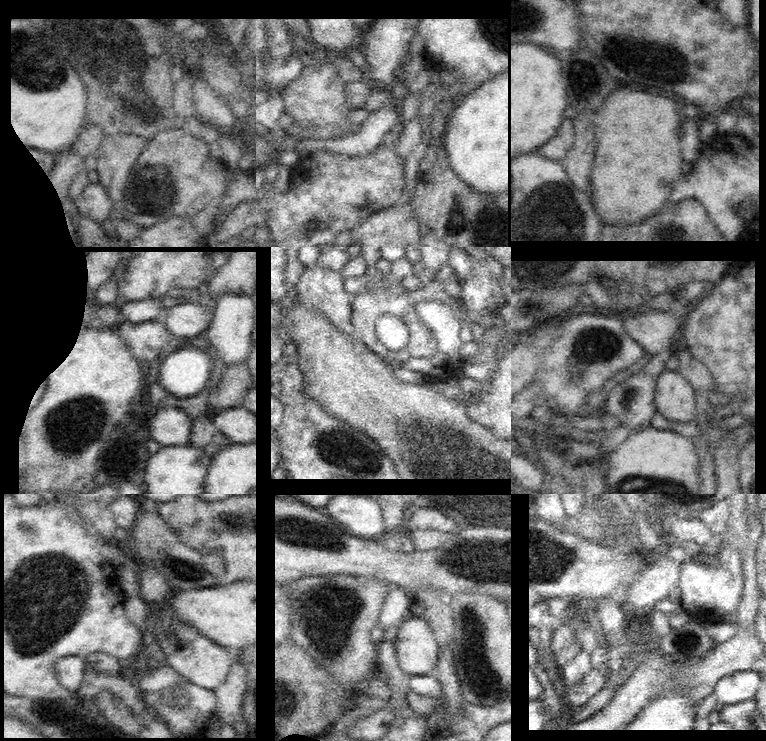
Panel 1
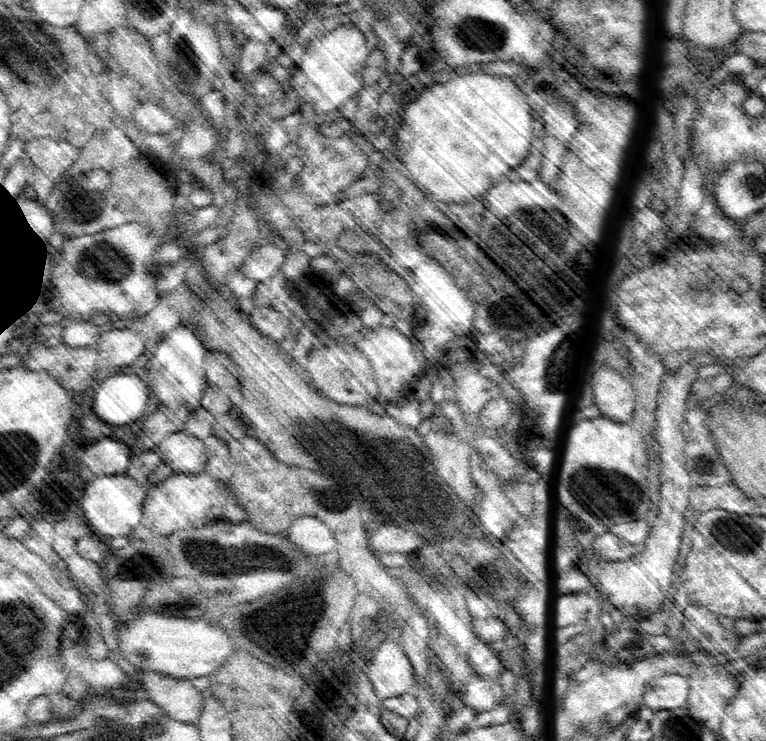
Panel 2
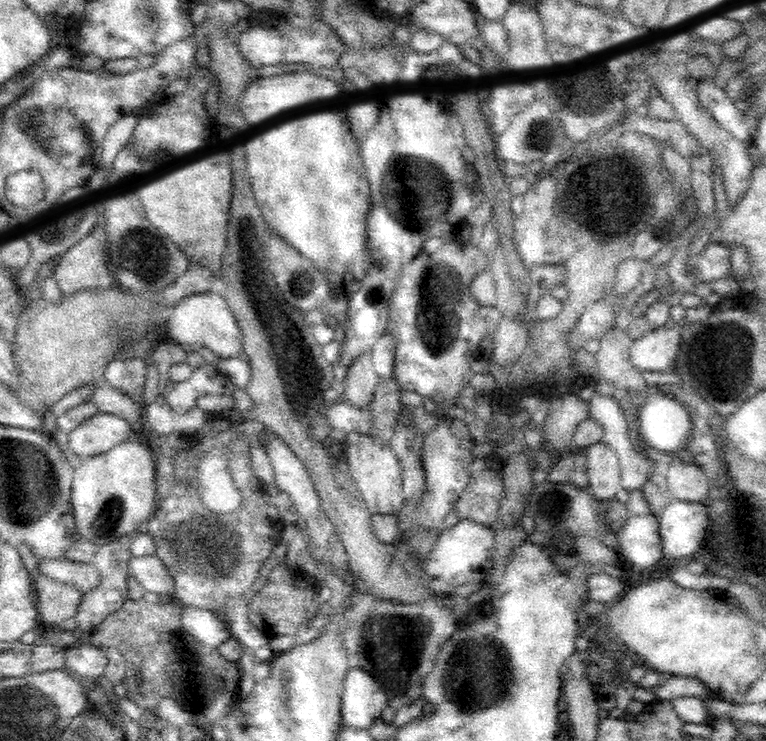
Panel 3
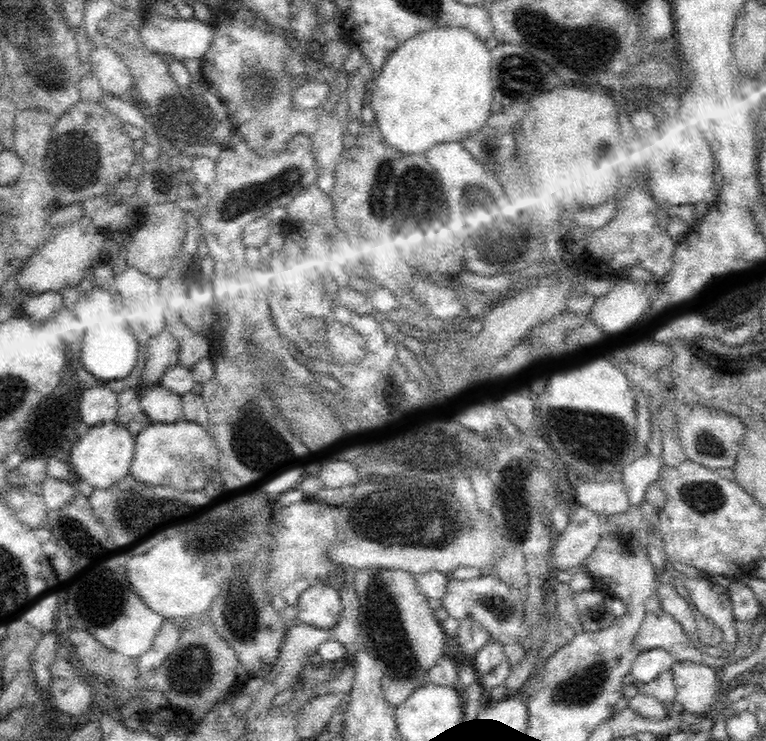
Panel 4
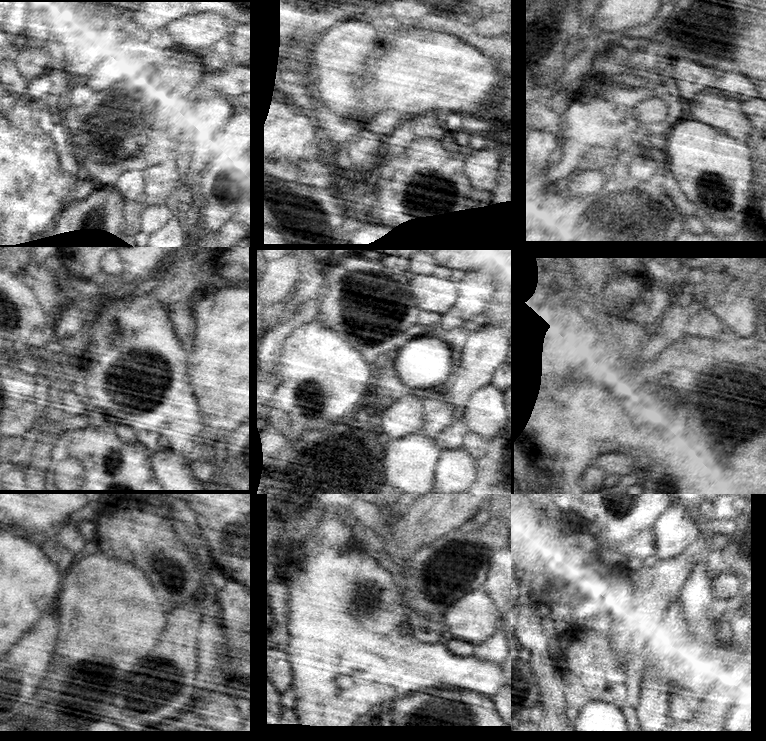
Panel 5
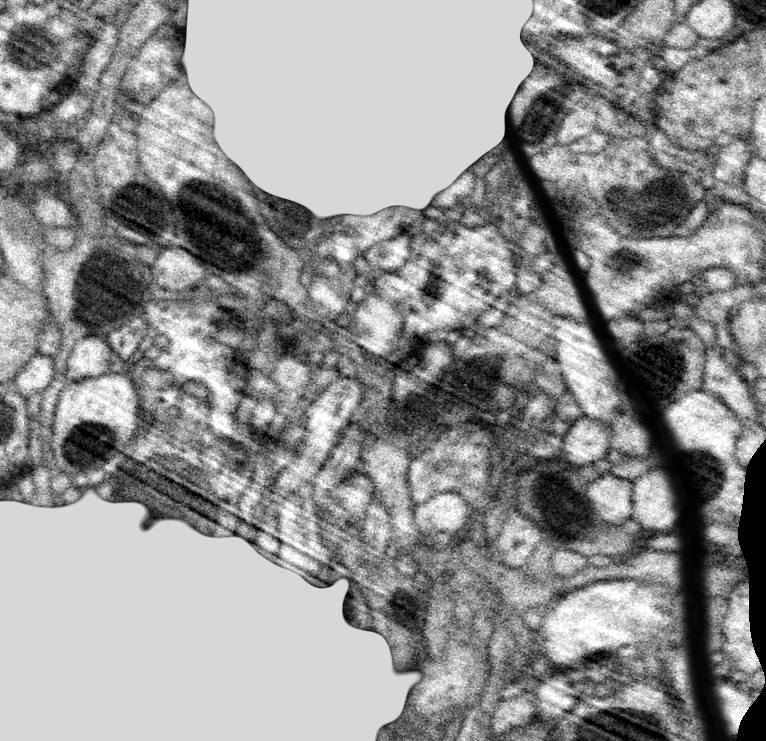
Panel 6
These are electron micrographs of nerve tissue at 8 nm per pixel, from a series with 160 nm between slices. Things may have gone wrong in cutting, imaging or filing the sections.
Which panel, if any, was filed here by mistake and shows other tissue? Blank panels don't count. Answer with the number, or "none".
none

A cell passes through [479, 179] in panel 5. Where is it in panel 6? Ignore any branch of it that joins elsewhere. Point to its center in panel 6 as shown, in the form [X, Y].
[554, 698]

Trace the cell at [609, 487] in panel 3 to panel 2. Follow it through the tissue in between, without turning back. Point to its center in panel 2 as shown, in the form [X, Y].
[186, 453]

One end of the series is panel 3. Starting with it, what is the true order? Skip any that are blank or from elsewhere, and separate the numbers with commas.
3, 5, 6, 2, 1, 4

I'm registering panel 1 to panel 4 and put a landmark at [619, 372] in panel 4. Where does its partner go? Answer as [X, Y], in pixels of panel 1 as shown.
[684, 432]

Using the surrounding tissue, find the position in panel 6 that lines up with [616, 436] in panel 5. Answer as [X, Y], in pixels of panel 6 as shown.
[699, 249]

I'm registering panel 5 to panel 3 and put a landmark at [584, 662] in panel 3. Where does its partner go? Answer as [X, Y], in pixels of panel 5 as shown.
[506, 104]

